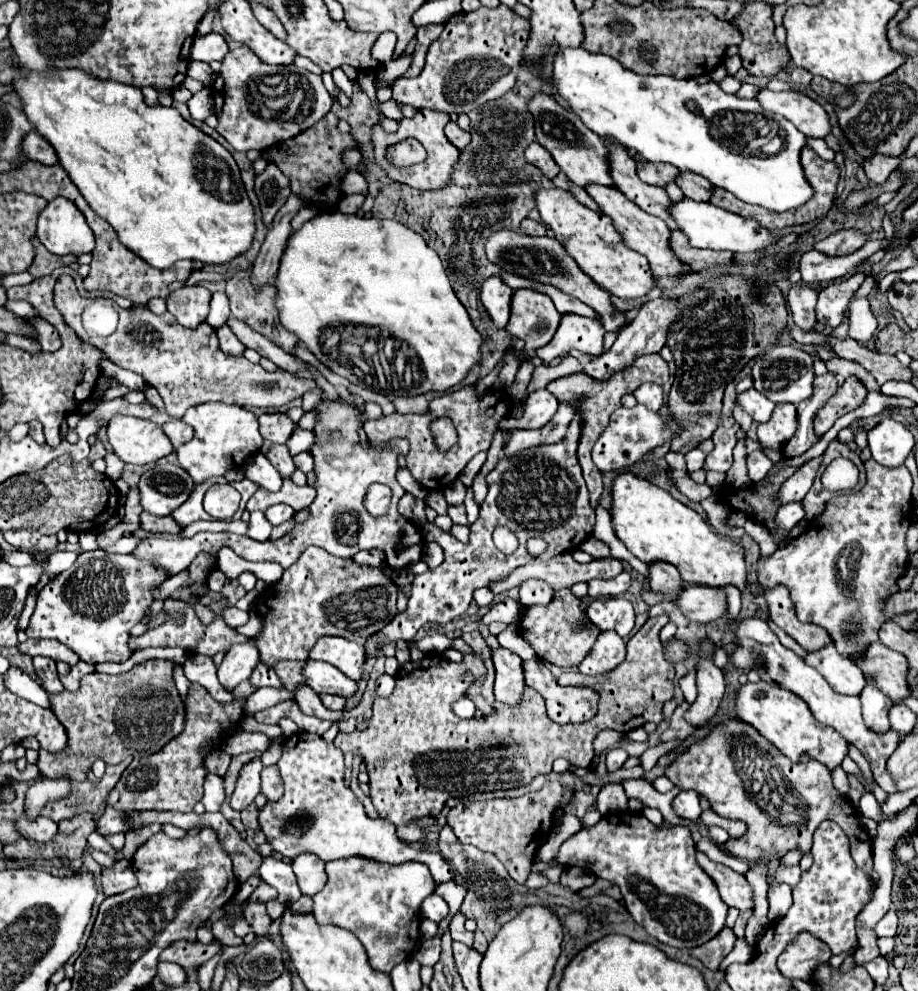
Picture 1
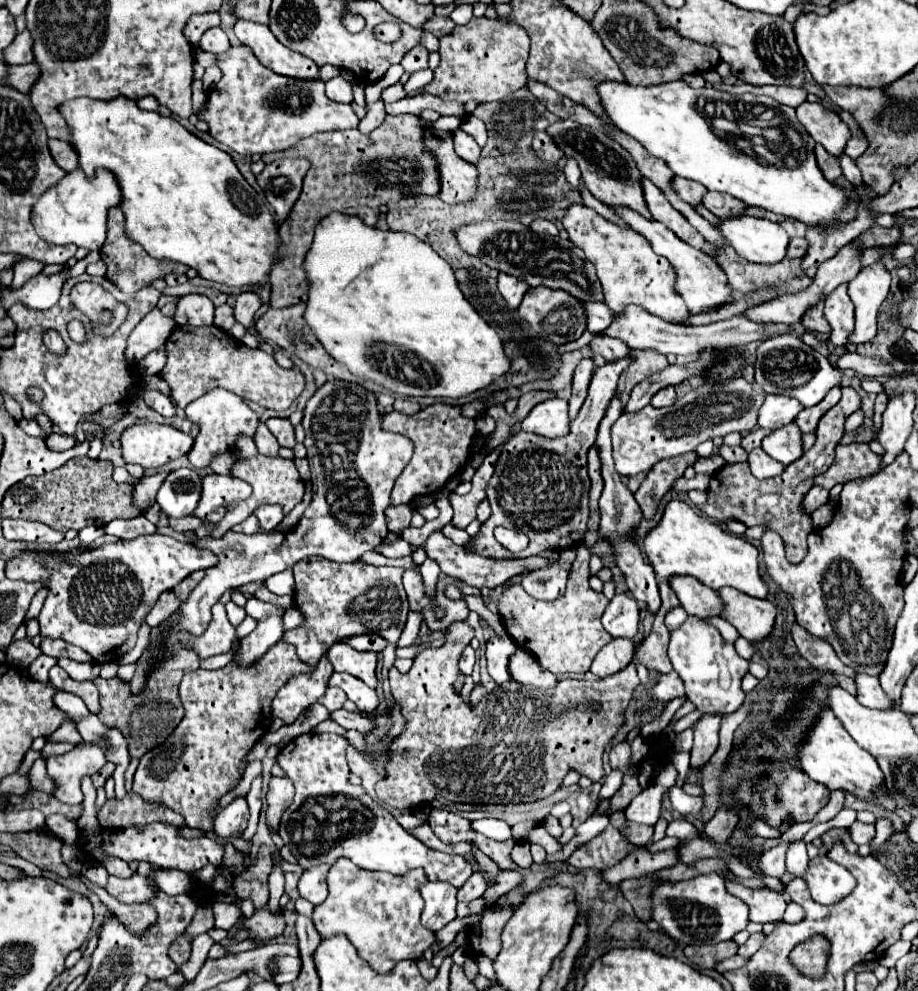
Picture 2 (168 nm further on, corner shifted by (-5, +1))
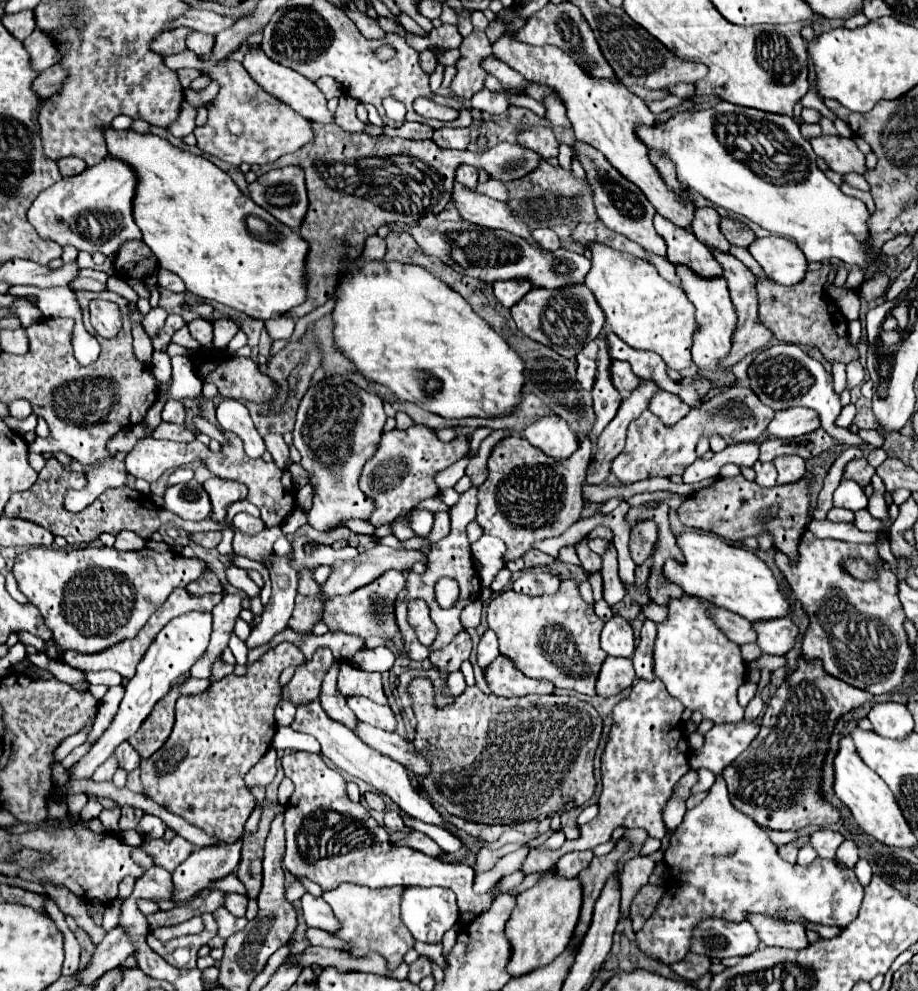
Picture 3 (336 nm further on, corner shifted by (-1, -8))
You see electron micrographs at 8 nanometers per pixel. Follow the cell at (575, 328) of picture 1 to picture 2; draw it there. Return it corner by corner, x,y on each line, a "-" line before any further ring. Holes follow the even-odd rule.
597,333
593,335
591,343
589,343
589,349
603,357
605,361
615,361
615,359
621,359
621,357
627,357
629,355
629,347
623,343
623,341
617,341
605,333

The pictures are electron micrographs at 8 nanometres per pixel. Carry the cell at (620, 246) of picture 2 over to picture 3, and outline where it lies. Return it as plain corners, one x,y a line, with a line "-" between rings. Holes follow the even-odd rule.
591,246
593,266
585,286
593,290
599,306
607,316
607,326
631,348
657,352
669,368
683,370
691,366
693,332
697,330
695,308
687,296
663,280
655,266
607,246

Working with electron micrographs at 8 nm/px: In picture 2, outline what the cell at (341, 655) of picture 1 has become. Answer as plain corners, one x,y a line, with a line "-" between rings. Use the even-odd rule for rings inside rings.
337,641
329,647
325,655
335,671
351,673
353,677
365,681
365,685
375,689
377,685
377,677
375,677
377,653
375,651
357,651
349,643

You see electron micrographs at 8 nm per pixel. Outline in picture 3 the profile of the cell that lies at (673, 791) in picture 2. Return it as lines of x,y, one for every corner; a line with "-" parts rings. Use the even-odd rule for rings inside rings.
753,722
717,724
705,734
703,748
691,754
691,758
701,758
701,766
717,774
717,782
699,806
687,810
681,826
673,834
685,844
713,842
713,846
677,846
677,854
669,854
671,848
665,850
663,860
665,864
669,862
671,872
665,882
665,894
645,926
635,934
635,942
647,958
663,964
681,962
691,948
693,928
705,918
743,922
747,914
765,914
783,922
813,922
845,928
859,914
863,886
857,882
853,870
841,870
833,860
823,858
815,858
809,866
785,862
777,854
777,844
771,842
769,834
729,802
721,770
757,734
759,726

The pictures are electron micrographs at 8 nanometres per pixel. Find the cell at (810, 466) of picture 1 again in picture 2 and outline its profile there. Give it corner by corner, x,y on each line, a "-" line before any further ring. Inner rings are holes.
867,443
839,444
835,449
835,461
831,467
813,479
813,485
833,489
837,479
857,479
877,473
881,467
881,455
873,453

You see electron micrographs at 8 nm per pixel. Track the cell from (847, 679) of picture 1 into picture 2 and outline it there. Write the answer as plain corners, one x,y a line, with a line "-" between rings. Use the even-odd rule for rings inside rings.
857,673
855,675
855,687
857,687
855,697
861,705
873,707
873,709
889,709
889,699
885,697
877,677
871,677
867,673

